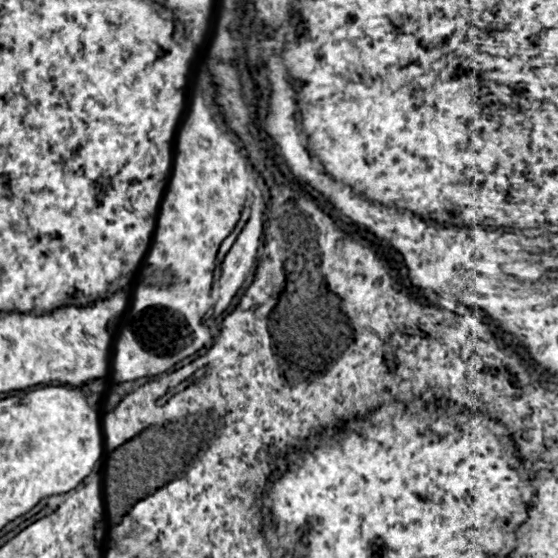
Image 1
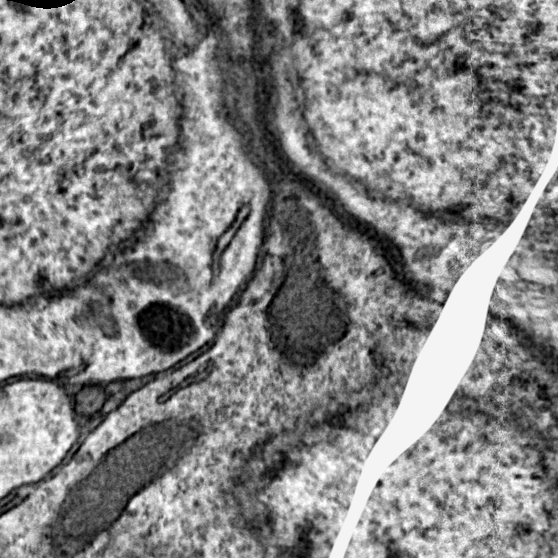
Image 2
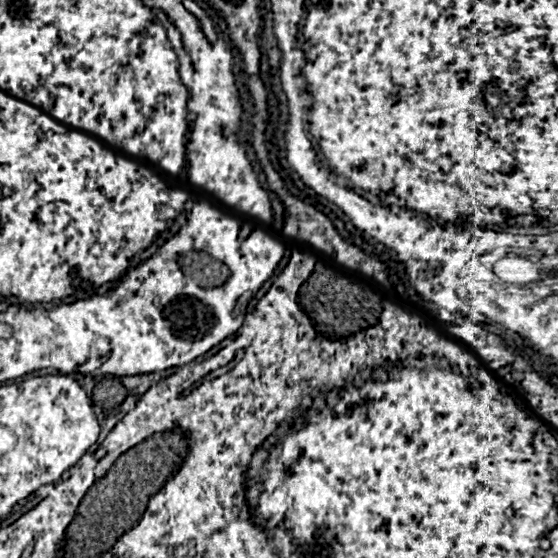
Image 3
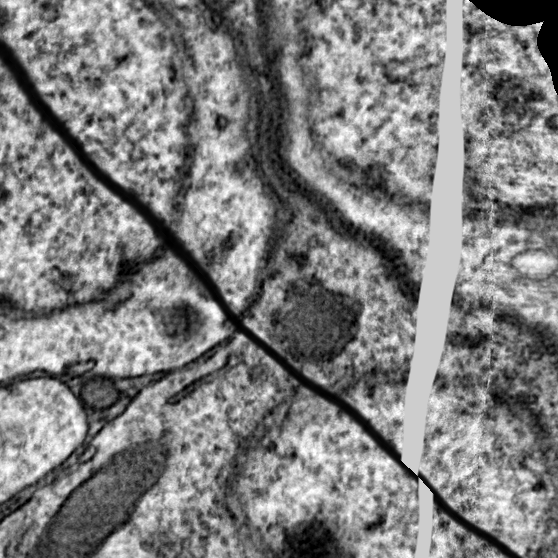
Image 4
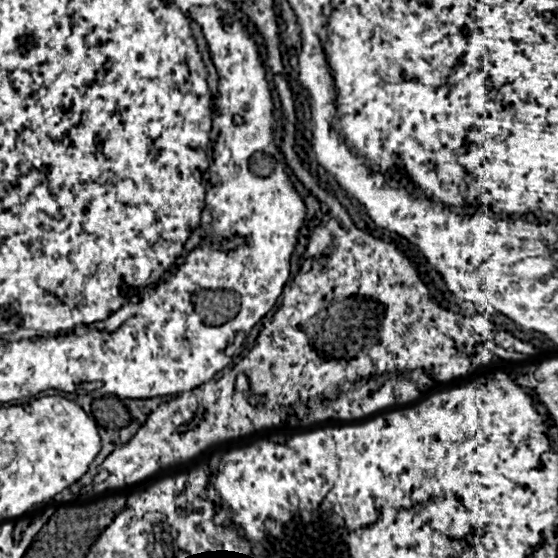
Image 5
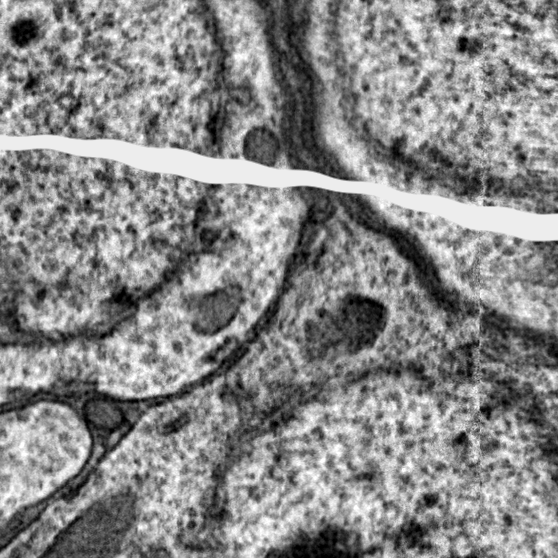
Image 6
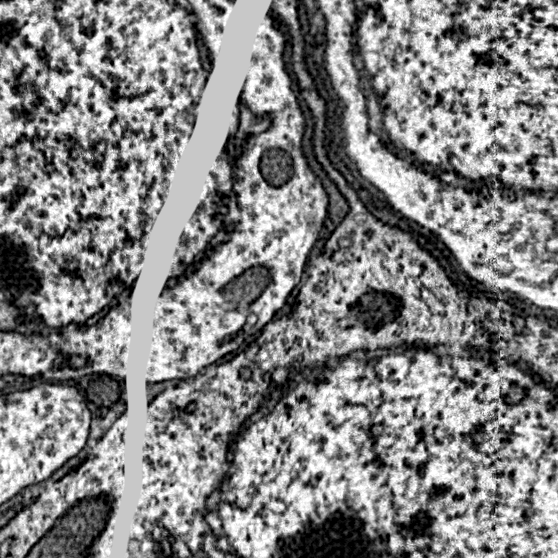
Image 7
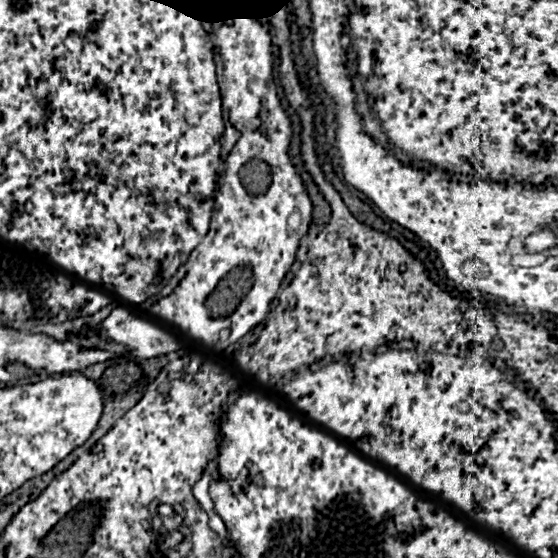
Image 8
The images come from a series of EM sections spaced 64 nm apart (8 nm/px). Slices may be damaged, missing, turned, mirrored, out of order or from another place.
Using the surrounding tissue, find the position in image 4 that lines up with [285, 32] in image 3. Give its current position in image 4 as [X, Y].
[280, 25]

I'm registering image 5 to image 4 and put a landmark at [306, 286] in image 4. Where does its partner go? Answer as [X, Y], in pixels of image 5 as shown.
[328, 290]

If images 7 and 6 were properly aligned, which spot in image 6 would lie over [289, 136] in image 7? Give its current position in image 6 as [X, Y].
[275, 116]

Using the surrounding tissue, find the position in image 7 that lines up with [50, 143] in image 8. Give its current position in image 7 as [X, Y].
[46, 125]

